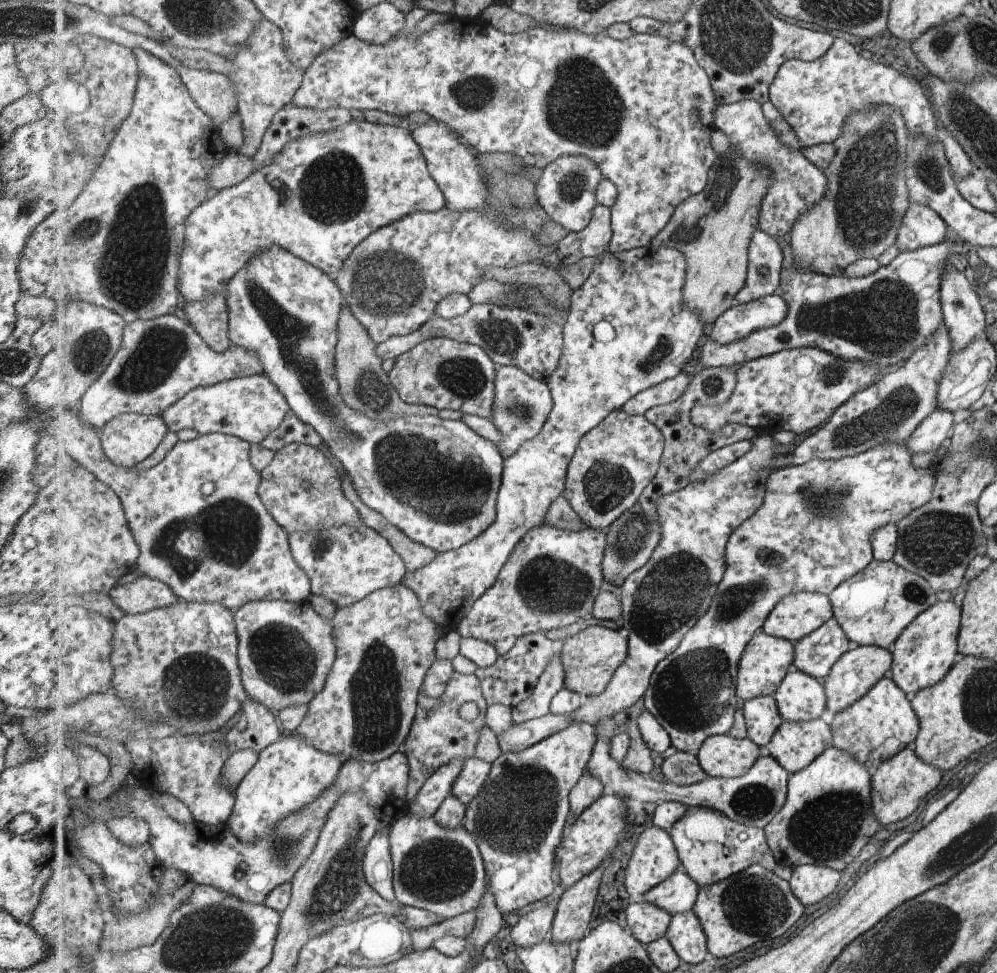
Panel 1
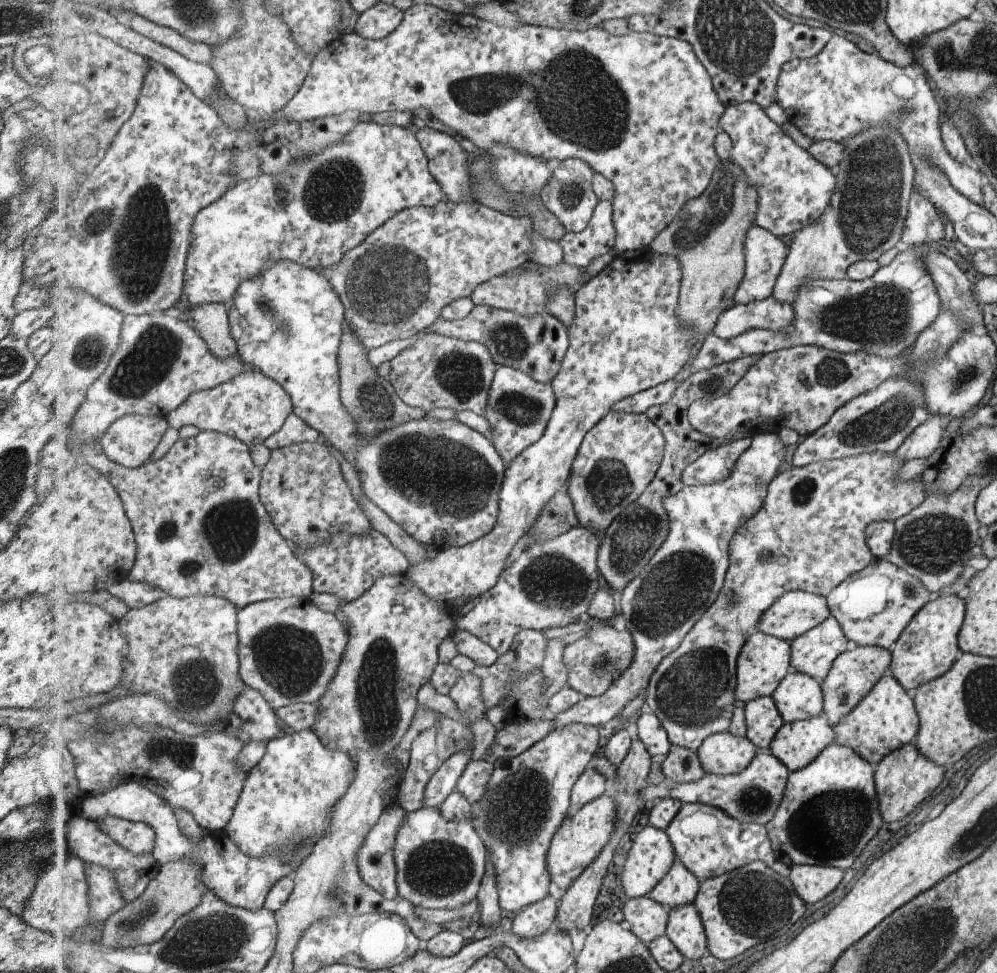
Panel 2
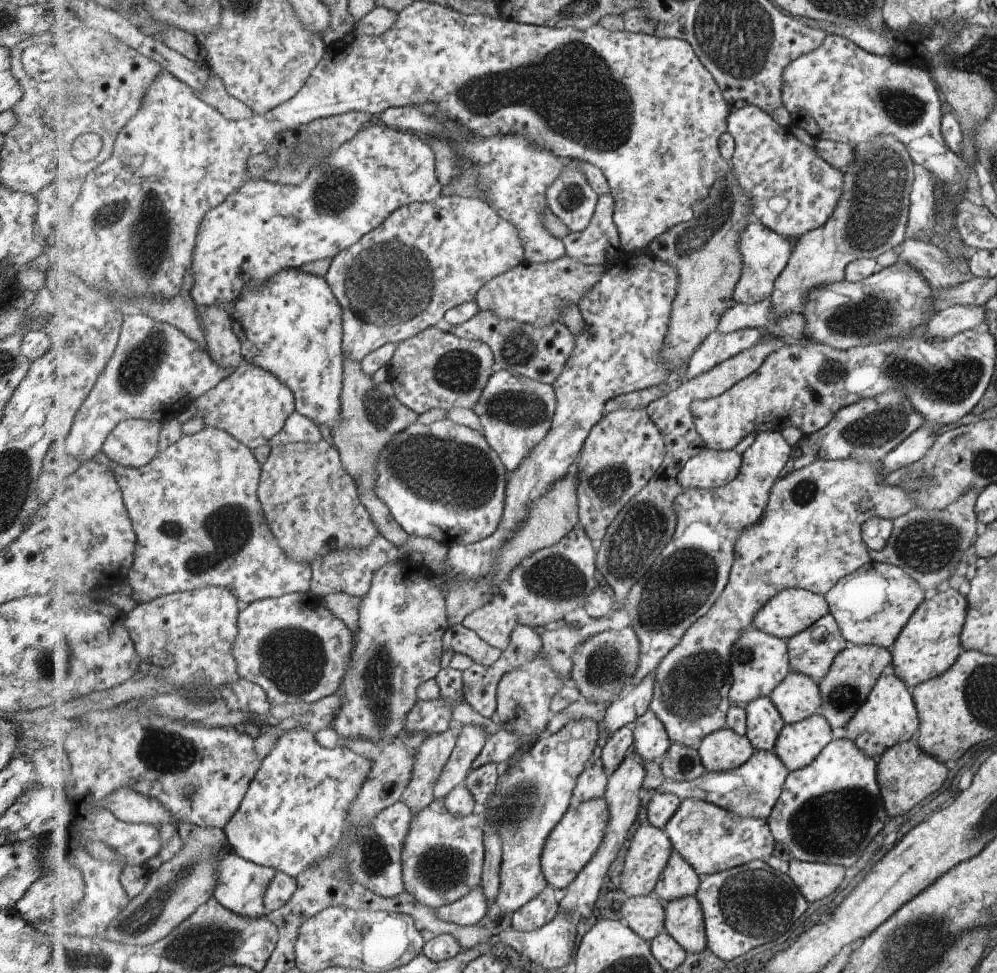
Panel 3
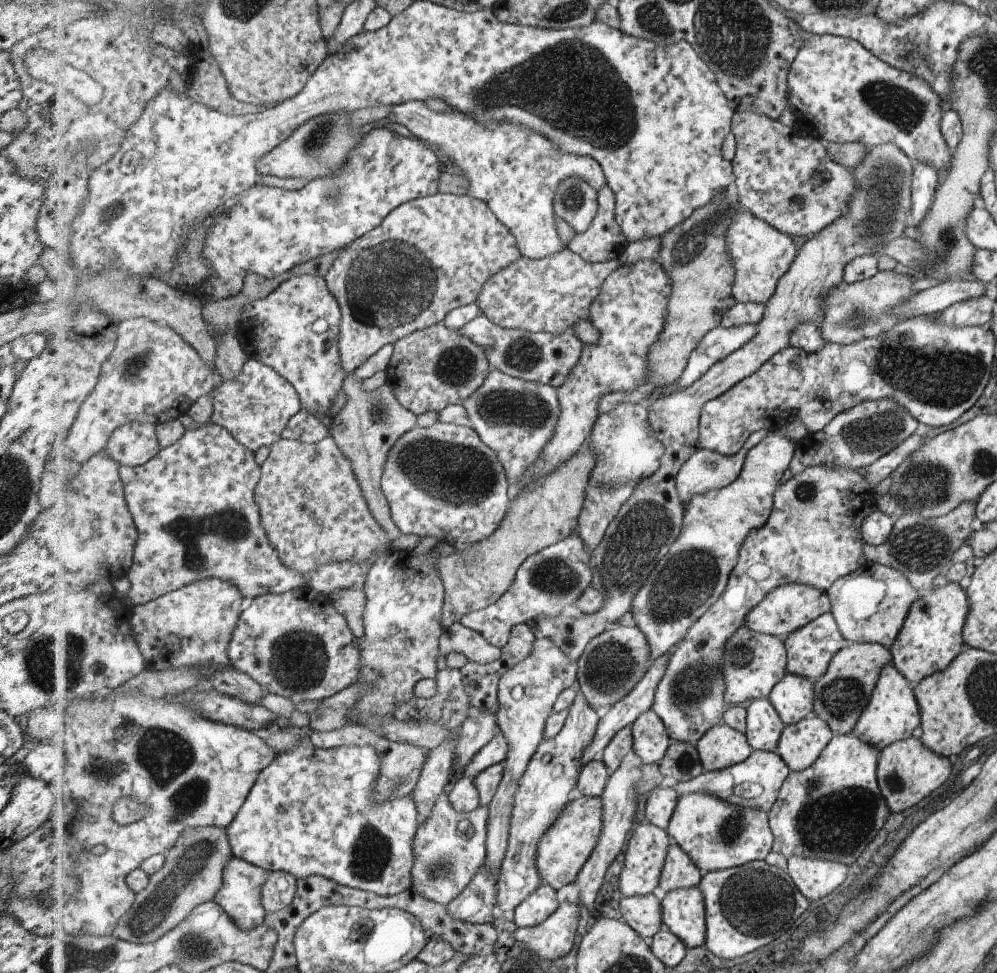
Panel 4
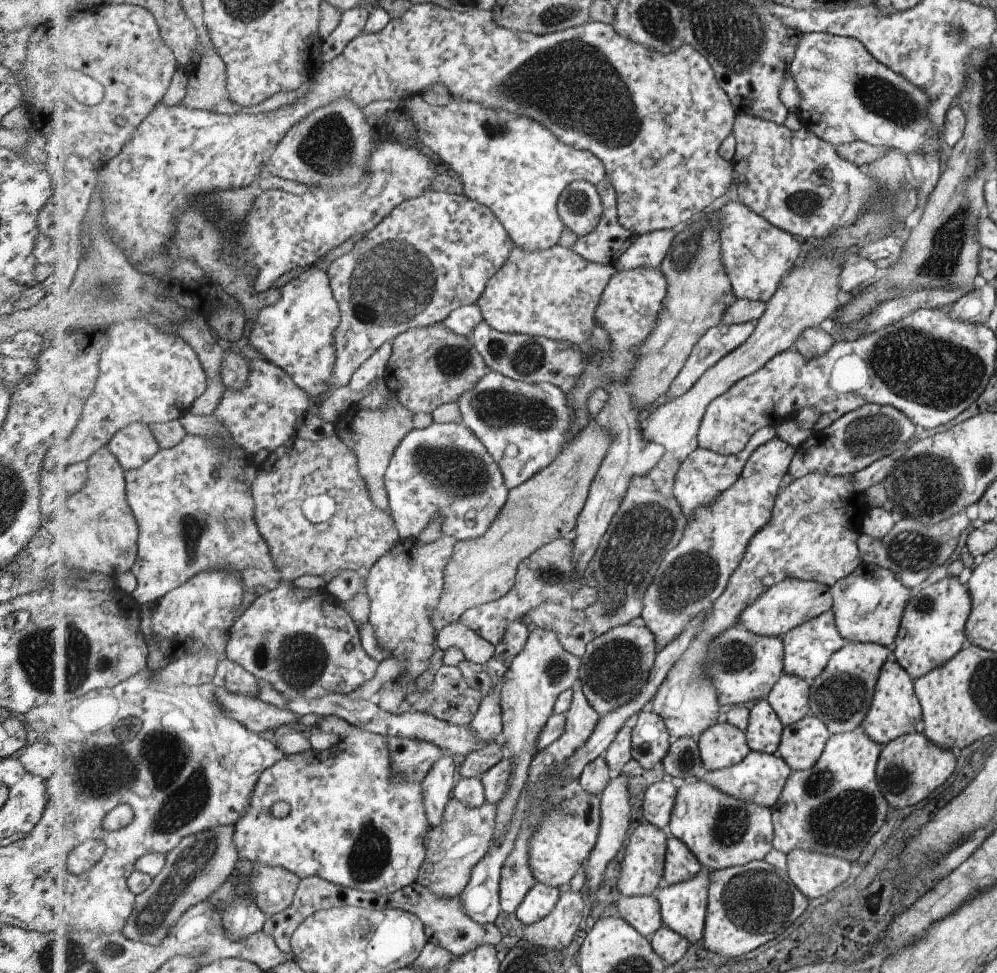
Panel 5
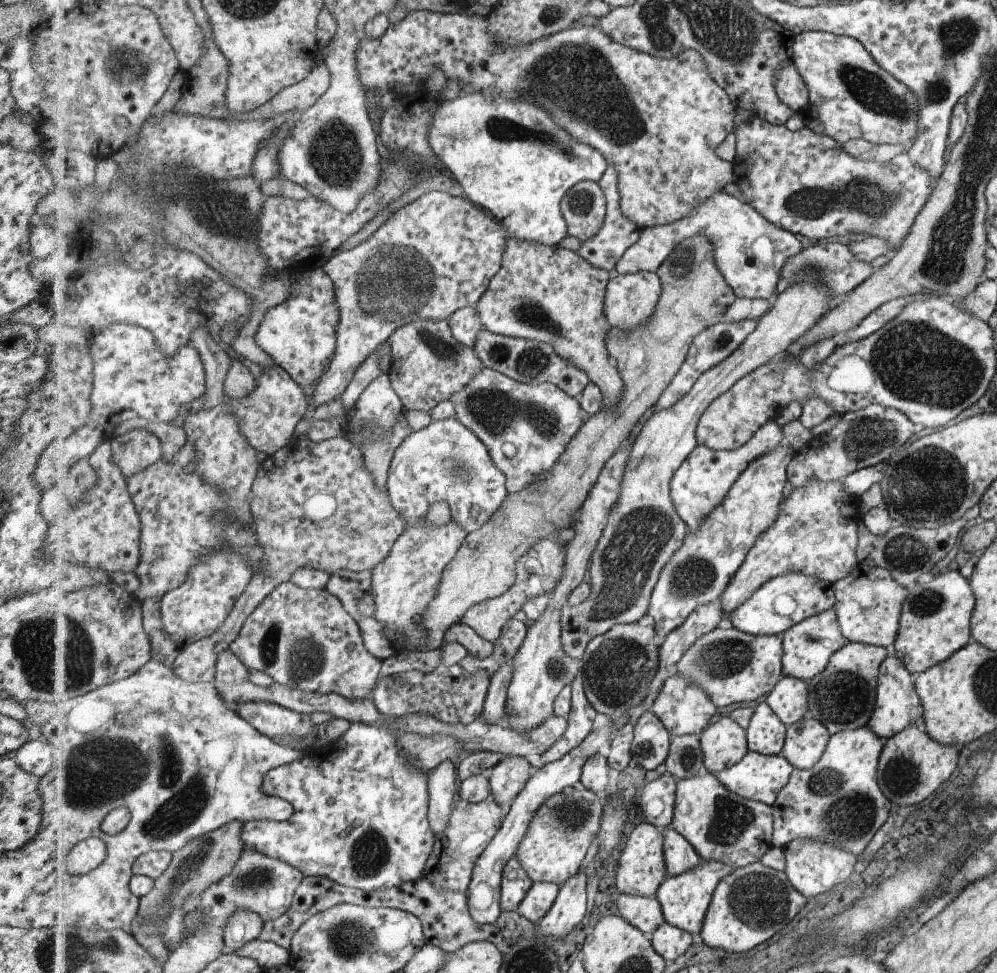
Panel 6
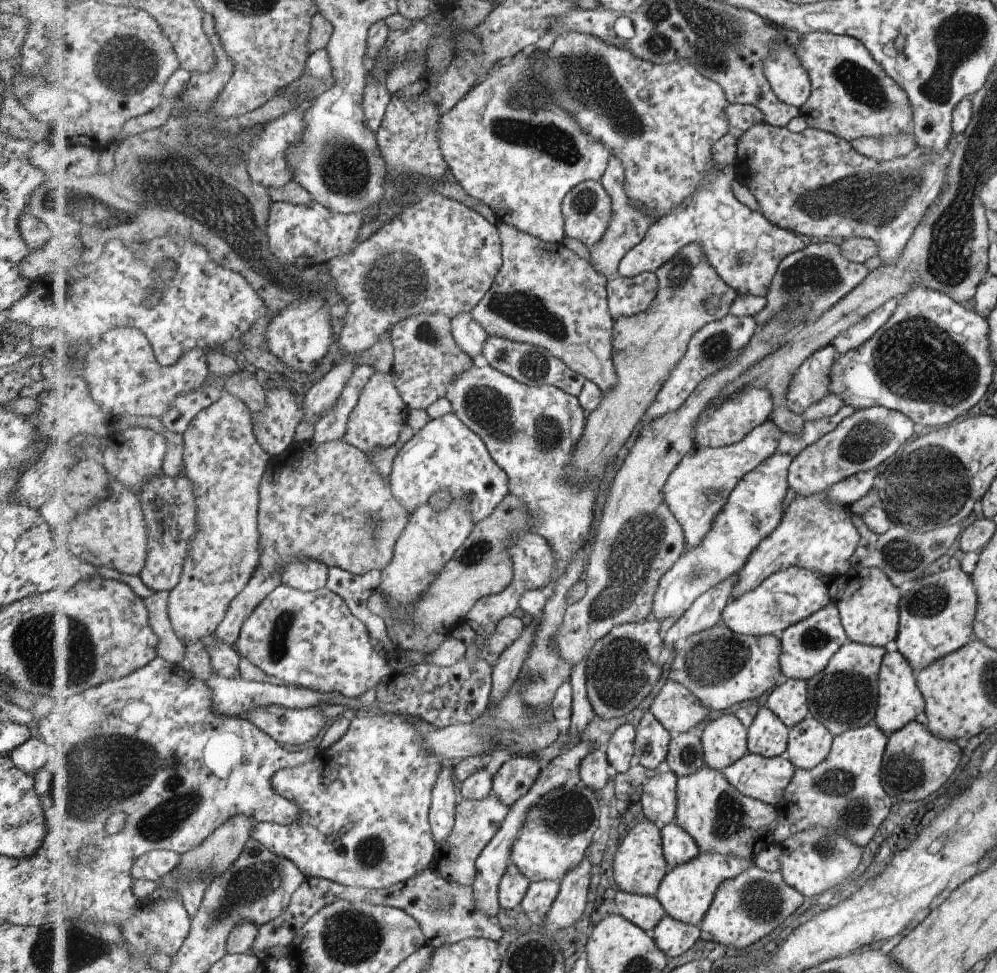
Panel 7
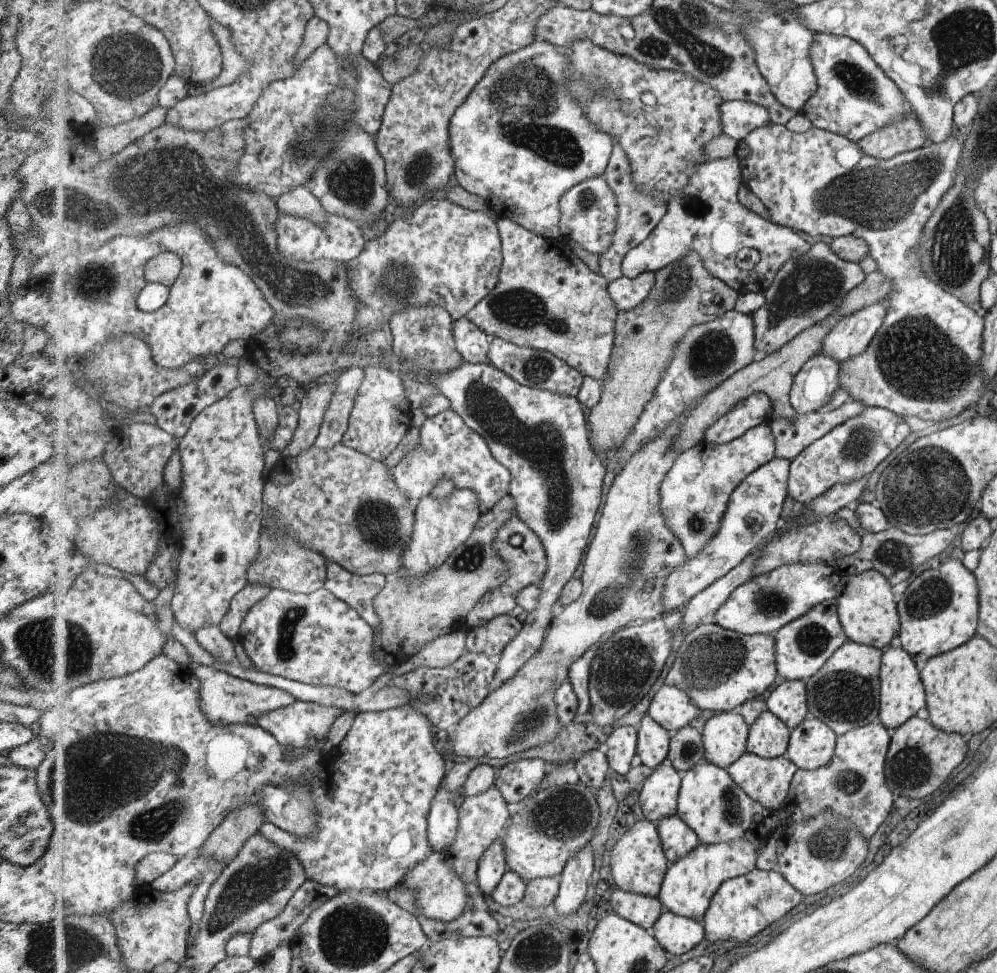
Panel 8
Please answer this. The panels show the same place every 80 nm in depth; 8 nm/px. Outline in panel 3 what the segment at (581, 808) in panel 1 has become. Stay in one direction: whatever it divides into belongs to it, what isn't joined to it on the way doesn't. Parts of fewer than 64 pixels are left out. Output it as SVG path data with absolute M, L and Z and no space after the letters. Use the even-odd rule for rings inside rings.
M601 760L587 768L579 776L578 787L575 788L570 808L577 808L585 800L604 798L609 778L610 773L604 768Z

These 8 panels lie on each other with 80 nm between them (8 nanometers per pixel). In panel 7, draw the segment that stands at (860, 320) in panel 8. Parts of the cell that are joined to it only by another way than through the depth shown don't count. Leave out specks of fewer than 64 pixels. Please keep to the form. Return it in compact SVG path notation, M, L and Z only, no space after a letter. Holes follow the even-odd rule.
M899 299L889 300L884 306L877 308L875 312L871 312L869 316L865 316L859 324L847 328L845 332L841 332L837 338L831 342L831 345L837 348L840 356L851 352L851 350L859 350L863 344L867 344L885 324L891 316L895 314L899 306Z

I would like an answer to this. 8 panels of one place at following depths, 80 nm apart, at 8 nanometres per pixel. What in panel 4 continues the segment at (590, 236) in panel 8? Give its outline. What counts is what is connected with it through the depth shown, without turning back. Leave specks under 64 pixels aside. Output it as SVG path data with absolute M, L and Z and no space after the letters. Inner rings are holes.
M579 177L564 180L558 188L557 196L554 198L556 216L565 220L577 233L587 232L598 215L598 191Z

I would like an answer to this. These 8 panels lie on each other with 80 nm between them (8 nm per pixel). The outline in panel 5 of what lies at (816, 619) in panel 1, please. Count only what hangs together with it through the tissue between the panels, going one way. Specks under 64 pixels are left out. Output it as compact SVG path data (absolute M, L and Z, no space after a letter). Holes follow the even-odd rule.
M787 578L767 592L763 592L751 606L741 612L738 624L743 624L747 630L763 636L784 637L790 630L797 628L834 607L832 587L815 580L807 581L797 578Z

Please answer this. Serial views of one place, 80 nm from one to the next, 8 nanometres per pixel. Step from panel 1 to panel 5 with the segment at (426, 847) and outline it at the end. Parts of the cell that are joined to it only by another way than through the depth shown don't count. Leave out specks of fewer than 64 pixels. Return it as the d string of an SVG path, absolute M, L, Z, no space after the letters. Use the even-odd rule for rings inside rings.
M451 799L443 814L443 824L439 828L431 827L431 832L427 832L425 836L425 842L431 847L431 851L427 853L416 882L445 898L463 894L470 884L475 866L487 856L496 840L497 814L497 805L489 802L482 806L465 806L459 800Z

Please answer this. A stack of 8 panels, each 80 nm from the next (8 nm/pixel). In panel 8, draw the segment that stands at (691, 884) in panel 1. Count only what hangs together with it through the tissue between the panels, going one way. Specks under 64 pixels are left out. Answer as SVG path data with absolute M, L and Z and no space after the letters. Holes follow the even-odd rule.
M678 815L661 820L658 830L670 864L691 855L699 847L698 833Z

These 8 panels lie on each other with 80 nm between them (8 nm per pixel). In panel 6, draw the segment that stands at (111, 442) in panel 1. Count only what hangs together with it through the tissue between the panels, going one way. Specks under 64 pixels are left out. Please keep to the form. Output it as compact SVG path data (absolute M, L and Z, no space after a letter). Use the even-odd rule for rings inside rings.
M144 429L116 436L111 442L115 464L127 480L151 468L164 457L162 441Z

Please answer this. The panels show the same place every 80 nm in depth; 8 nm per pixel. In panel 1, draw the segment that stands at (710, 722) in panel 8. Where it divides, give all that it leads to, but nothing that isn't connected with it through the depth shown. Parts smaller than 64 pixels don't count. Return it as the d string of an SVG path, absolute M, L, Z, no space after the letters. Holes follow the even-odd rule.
M725 733L724 735L715 735L707 739L698 757L703 770L709 777L734 779L747 774L764 753L764 748L759 746L753 739L738 739L729 733Z

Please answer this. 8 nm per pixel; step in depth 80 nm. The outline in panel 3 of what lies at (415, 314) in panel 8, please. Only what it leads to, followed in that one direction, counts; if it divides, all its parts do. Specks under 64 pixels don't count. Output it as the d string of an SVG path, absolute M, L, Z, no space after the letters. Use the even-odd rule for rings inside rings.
M431 326L397 346L389 377L399 401L421 416L434 409L475 408L495 370L489 345Z

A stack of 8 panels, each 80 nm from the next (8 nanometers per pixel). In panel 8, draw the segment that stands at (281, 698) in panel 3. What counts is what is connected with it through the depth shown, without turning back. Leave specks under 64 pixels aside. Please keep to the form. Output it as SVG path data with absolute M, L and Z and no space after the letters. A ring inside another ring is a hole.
M326 587L310 594L273 589L247 612L238 640L262 672L314 686L343 688L357 696L389 672L375 658L371 624Z

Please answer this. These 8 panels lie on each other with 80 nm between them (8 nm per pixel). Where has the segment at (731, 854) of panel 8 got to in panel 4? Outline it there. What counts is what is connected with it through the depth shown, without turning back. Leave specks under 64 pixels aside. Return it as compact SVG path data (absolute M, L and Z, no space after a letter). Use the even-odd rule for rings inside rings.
M700 886L671 891L662 900L664 924L689 948L706 944L706 900Z

